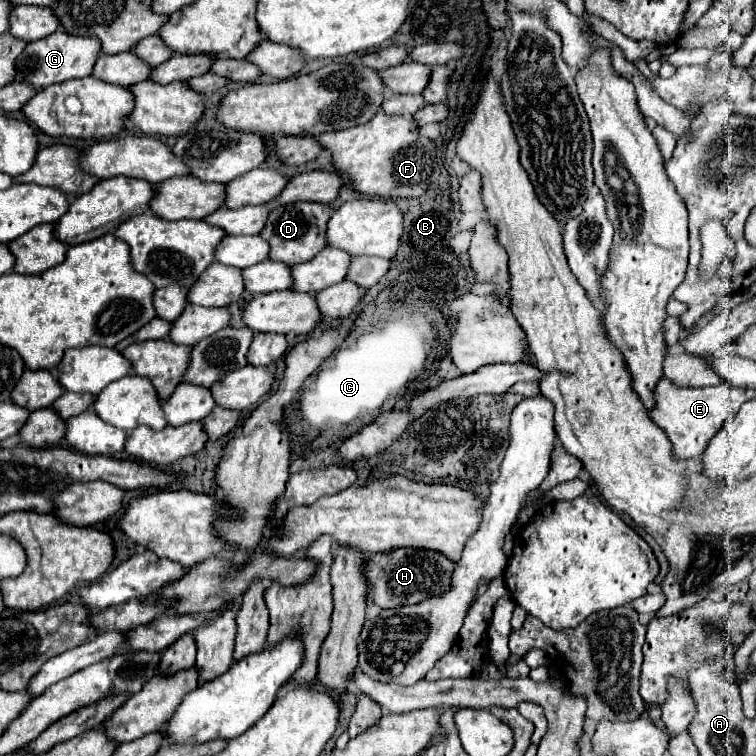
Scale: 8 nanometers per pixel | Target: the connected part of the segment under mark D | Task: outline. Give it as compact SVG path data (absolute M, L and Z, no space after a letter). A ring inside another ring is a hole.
M294 202L286 206L278 206L270 212L262 238L270 244L270 258L276 262L288 262L290 266L312 260L326 246L326 212L328 220L332 216L332 208L320 202Z

